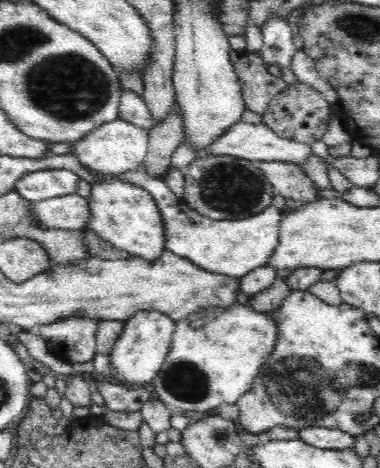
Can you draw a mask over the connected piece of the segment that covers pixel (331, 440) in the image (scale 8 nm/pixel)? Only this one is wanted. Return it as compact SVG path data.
M310 427L300 430L300 440L323 450L353 450L356 437L337 428Z

